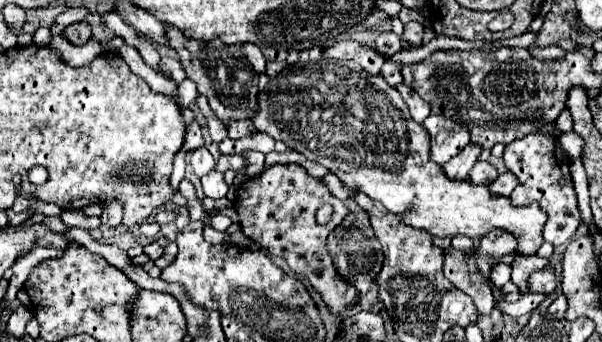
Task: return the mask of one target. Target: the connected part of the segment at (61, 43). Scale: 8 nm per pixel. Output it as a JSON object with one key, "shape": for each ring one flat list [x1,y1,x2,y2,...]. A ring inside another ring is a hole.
{"shape":[[52,36,50,48,56,46,56,52,60,54,60,58,68,64,68,66,86,66,88,62,92,62,96,56,102,54,100,44,96,40,88,40,84,46,72,46,64,36]]}

